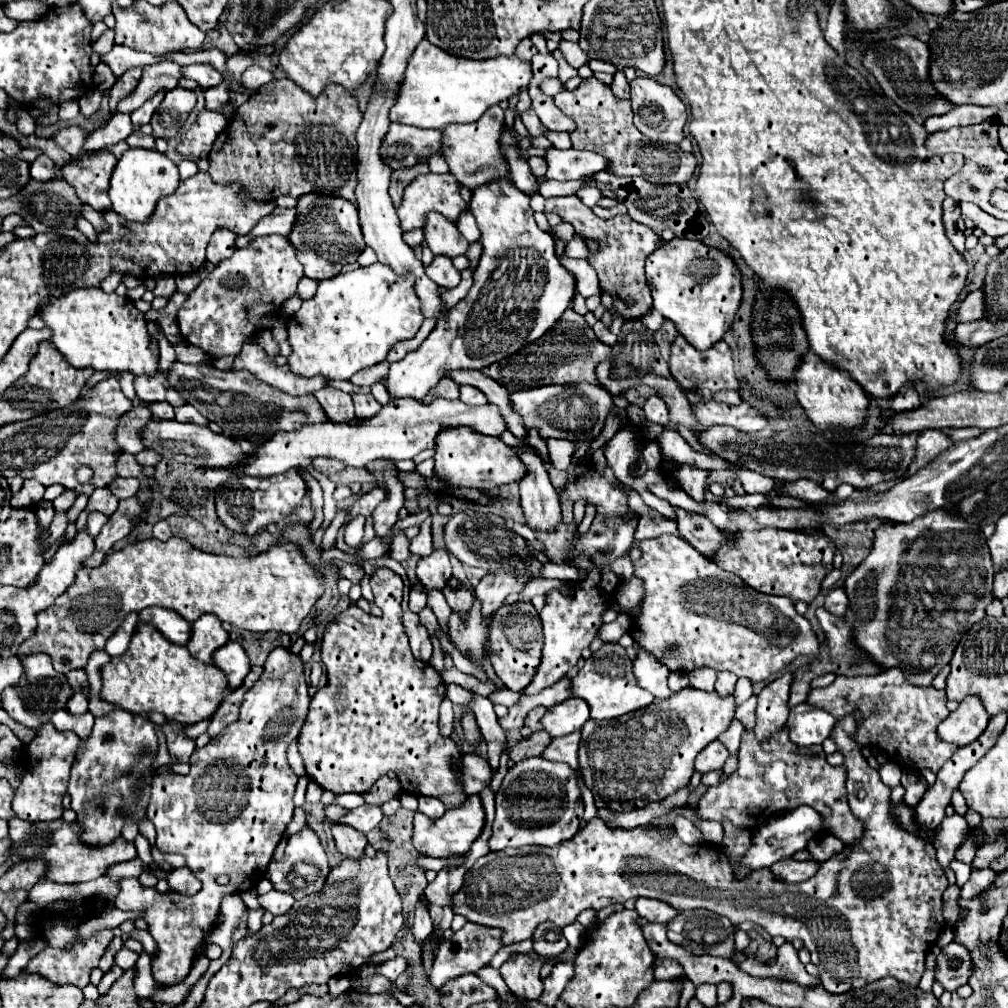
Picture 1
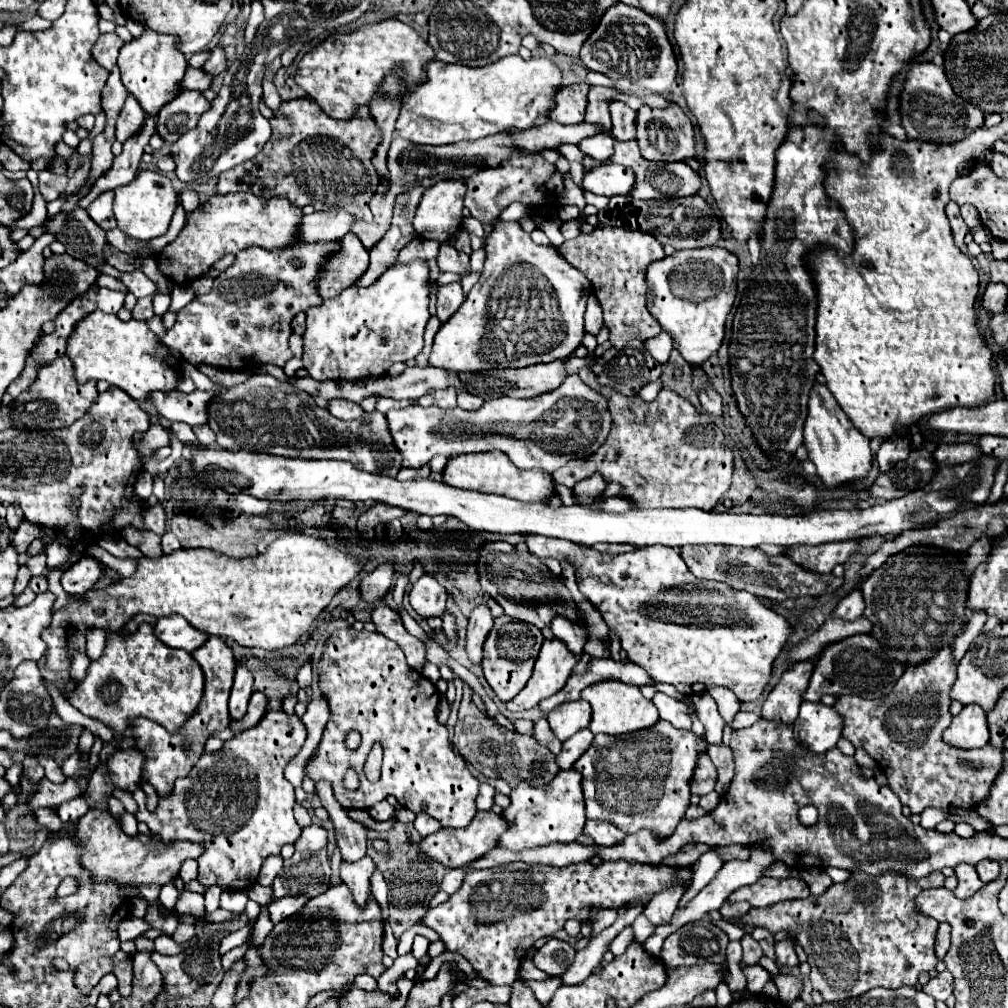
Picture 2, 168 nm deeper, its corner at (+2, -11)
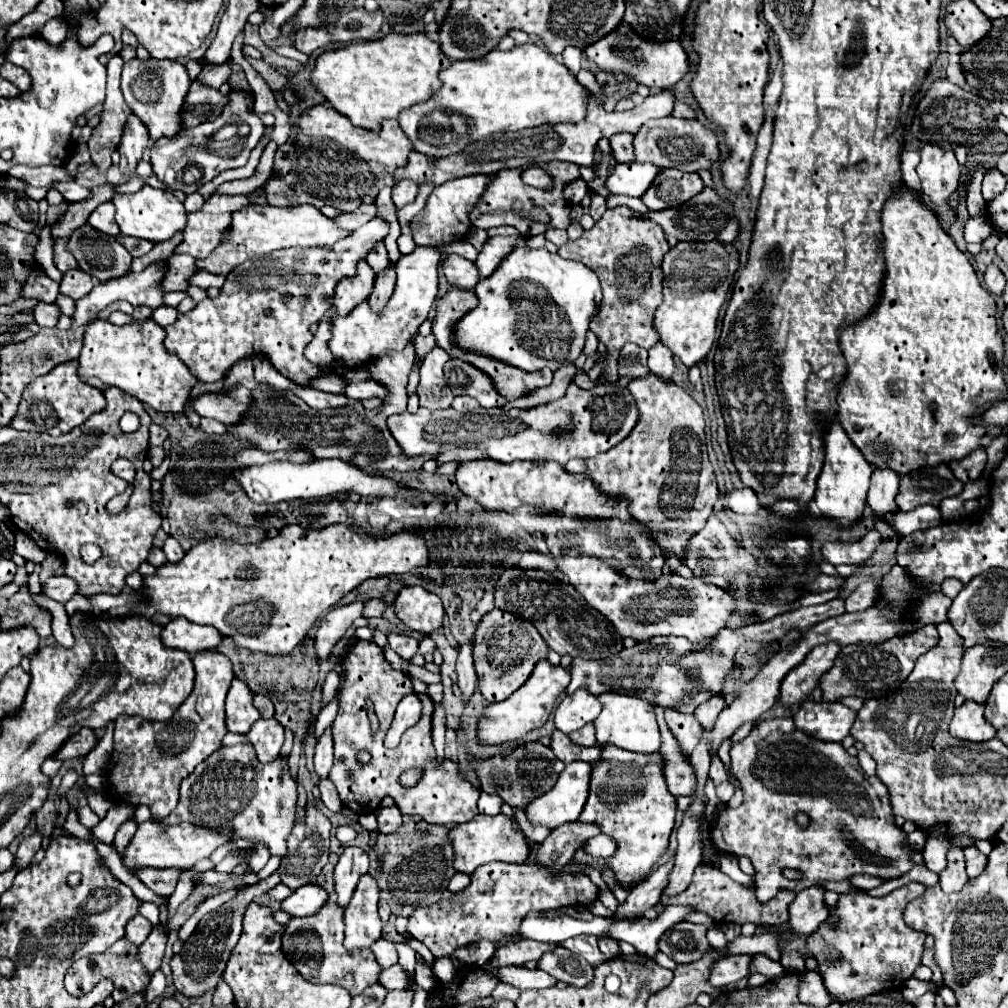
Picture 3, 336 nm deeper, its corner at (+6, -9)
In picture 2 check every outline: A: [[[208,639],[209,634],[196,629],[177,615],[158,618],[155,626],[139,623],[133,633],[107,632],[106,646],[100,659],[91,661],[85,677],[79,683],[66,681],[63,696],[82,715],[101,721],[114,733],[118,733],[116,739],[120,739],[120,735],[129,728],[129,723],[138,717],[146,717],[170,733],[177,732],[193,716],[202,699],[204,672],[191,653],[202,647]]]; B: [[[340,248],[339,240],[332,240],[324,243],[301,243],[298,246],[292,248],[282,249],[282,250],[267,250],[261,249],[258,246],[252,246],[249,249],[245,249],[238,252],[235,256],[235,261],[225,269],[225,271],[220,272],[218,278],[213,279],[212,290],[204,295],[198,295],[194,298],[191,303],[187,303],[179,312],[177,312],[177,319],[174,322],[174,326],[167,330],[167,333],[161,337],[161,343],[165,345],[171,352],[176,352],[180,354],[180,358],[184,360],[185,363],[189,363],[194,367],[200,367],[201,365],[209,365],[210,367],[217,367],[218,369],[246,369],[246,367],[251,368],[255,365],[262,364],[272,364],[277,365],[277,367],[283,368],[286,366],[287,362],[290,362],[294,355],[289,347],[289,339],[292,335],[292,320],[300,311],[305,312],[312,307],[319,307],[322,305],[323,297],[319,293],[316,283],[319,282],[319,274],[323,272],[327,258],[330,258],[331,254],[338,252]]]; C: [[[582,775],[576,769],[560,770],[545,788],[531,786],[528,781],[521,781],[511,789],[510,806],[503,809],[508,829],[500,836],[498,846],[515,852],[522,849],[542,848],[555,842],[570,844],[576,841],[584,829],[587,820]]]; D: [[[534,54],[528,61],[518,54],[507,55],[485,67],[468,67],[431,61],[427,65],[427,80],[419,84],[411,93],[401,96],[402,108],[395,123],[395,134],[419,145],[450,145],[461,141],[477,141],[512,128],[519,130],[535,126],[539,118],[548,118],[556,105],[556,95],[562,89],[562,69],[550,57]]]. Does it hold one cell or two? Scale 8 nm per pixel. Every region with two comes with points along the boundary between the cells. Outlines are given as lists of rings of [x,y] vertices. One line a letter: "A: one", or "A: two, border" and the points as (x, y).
A: two, border (155, 626), (154, 634), (164, 644), (185, 650), (190, 654)
B: one
C: one
D: one

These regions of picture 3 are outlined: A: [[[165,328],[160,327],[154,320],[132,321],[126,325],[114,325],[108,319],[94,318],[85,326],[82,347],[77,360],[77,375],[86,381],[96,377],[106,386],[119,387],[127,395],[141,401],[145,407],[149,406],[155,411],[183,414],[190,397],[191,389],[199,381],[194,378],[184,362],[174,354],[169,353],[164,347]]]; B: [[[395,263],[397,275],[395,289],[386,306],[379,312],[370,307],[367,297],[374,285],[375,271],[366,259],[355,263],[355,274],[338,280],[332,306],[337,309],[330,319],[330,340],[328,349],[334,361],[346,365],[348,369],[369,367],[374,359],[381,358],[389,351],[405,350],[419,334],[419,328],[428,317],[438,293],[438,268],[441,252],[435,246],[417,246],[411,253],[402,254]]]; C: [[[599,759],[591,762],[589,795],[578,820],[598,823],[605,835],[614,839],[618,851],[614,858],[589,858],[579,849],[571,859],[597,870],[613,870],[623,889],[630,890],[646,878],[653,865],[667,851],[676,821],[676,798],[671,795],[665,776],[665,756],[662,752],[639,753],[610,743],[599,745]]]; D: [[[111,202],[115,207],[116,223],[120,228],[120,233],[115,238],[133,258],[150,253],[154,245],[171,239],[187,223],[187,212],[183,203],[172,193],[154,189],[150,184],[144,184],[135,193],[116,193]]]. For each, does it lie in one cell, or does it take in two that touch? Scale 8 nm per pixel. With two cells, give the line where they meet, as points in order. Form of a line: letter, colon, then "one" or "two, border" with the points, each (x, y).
A: one
B: two, border (366, 298), (358, 302), (344, 315), (336, 312)
C: one
D: two, border (120, 233), (145, 238), (156, 243)

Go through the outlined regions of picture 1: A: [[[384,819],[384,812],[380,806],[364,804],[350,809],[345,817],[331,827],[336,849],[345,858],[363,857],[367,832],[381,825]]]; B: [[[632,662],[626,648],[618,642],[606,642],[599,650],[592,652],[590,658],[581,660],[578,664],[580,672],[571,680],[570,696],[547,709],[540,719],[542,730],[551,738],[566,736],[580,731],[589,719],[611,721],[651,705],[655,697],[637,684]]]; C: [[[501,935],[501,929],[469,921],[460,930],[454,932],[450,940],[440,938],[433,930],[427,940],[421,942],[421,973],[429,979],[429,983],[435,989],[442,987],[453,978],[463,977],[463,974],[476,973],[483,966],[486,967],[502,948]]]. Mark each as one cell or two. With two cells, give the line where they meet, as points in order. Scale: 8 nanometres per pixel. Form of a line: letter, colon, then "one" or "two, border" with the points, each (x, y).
A: two, border (338, 822), (349, 824), (365, 835)
B: two, border (570, 696), (578, 696), (587, 704), (590, 718)
C: two, border (440, 938), (432, 959), (431, 969), (428, 972), (429, 978)

